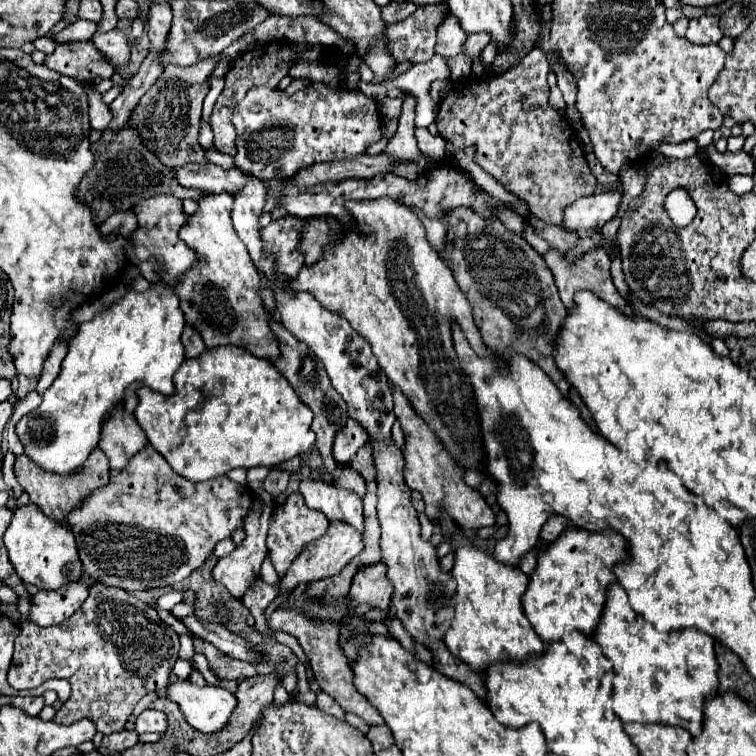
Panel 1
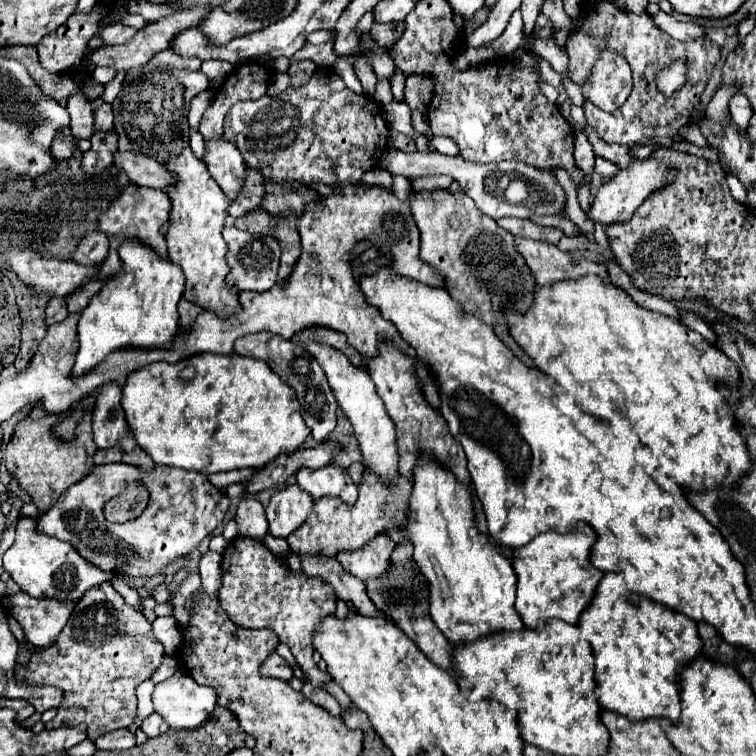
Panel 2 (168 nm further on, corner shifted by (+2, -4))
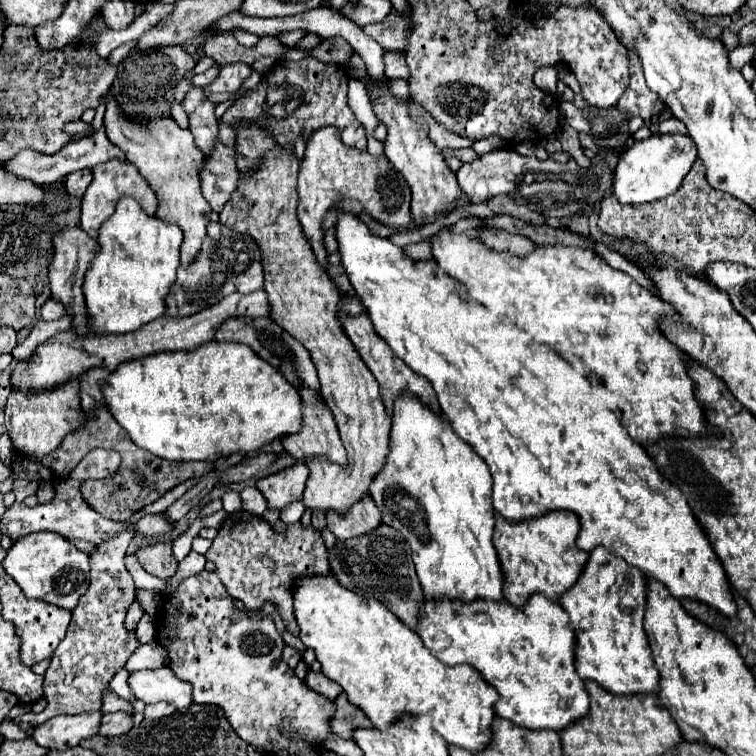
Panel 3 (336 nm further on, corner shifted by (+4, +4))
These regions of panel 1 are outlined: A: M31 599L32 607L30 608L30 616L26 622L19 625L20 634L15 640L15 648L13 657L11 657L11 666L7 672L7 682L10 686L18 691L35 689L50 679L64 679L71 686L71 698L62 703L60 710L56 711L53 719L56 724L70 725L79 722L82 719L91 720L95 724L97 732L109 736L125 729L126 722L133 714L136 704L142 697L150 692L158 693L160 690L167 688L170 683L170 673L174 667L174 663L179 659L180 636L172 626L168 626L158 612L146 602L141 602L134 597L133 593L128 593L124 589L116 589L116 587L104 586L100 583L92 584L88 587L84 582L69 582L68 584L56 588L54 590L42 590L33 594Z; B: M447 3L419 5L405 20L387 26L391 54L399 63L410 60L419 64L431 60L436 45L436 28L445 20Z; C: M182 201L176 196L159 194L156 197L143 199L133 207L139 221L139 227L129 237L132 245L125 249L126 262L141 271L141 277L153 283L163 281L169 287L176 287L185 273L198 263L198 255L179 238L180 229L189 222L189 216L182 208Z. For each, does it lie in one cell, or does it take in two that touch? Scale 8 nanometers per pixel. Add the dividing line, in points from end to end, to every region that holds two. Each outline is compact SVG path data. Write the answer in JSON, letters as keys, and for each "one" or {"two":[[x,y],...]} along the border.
{"A":{"two":[[89,587],[89,593],[82,605],[59,624],[40,626],[28,619]]},"B":"one","C":"one"}

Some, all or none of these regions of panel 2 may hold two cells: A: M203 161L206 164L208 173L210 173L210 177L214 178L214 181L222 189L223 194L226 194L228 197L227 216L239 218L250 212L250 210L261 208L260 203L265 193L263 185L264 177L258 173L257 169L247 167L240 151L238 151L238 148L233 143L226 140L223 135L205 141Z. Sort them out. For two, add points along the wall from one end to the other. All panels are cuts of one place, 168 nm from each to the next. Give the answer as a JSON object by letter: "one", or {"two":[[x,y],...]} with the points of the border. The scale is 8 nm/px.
{"A":{"two":[[247,167],[244,170],[238,194],[229,202]]}}

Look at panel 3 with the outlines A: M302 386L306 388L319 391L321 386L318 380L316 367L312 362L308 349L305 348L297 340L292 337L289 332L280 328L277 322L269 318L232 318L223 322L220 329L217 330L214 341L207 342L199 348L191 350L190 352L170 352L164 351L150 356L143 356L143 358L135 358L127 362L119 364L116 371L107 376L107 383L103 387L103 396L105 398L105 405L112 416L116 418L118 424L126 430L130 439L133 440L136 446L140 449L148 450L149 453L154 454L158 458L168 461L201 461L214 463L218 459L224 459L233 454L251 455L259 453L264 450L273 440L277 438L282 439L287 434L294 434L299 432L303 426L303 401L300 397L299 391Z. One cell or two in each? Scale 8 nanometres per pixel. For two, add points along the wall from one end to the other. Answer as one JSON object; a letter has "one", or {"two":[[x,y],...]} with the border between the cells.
{"A":{"two":[[215,339],[218,341],[238,341],[247,345],[299,390]]}}

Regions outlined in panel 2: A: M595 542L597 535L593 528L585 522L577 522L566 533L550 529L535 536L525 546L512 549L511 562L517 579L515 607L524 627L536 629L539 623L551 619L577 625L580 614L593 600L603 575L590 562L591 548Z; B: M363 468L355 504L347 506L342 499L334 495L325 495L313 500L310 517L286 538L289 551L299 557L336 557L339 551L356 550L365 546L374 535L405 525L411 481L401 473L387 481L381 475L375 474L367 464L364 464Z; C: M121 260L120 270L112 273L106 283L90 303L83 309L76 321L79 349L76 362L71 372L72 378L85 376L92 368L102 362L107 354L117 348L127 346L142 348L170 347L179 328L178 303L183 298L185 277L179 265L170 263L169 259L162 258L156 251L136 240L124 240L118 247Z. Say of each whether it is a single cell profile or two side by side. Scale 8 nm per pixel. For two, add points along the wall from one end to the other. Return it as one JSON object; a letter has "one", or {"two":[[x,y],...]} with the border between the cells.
{"A":"one","B":"one","C":"one"}

